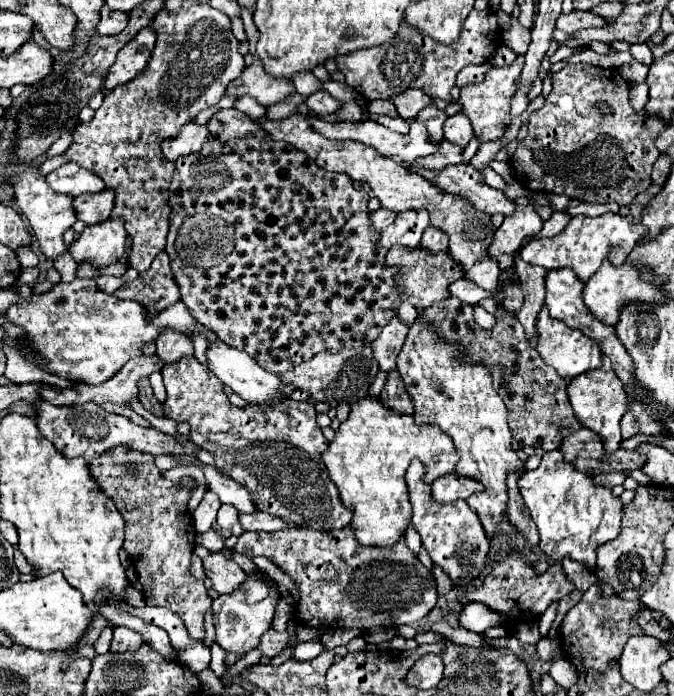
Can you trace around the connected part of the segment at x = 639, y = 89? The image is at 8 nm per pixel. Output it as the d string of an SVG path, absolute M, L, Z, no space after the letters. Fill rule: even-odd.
M648 84L632 86L632 96L630 96L632 108L636 108L640 112L646 106L646 102L648 102Z

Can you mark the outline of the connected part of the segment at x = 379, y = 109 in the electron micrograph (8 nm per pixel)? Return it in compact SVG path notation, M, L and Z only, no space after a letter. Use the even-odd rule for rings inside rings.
M374 100L374 102L368 102L368 112L398 116L398 110L396 110L396 106L394 106L392 100Z

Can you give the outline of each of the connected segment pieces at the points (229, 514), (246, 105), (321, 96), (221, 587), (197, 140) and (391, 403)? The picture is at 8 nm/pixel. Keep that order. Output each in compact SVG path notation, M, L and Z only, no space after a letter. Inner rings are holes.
M222 504L220 506L220 510L218 510L218 526L222 528L222 530L230 530L232 532L232 536L240 536L242 534L242 528L240 528L240 524L236 522L236 508L228 508L228 504Z
M241 96L235 101L234 107L248 115L252 120L258 121L266 113L266 108L258 104L250 96Z
M318 90L316 94L312 94L312 96L306 98L306 106L316 116L328 116L328 114L332 114L332 112L336 112L340 108L340 102L334 100L328 92Z
M216 552L204 558L204 572L212 580L212 588L218 594L234 592L248 578L234 560L228 560Z
M188 122L188 124L184 124L184 128L180 130L178 136L174 136L172 140L166 140L162 144L162 154L168 160L176 162L180 156L188 156L188 154L200 152L200 148L208 140L208 136L210 136L210 132L206 130L206 126Z
M398 370L388 372L388 380L386 380L386 386L380 394L380 402L386 408L396 410L398 414L412 414L414 412L414 406L406 394L406 388L404 388L404 382L400 380Z

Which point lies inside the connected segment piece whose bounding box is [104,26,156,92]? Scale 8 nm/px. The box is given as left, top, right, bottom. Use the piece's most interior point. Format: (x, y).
(132, 58)

